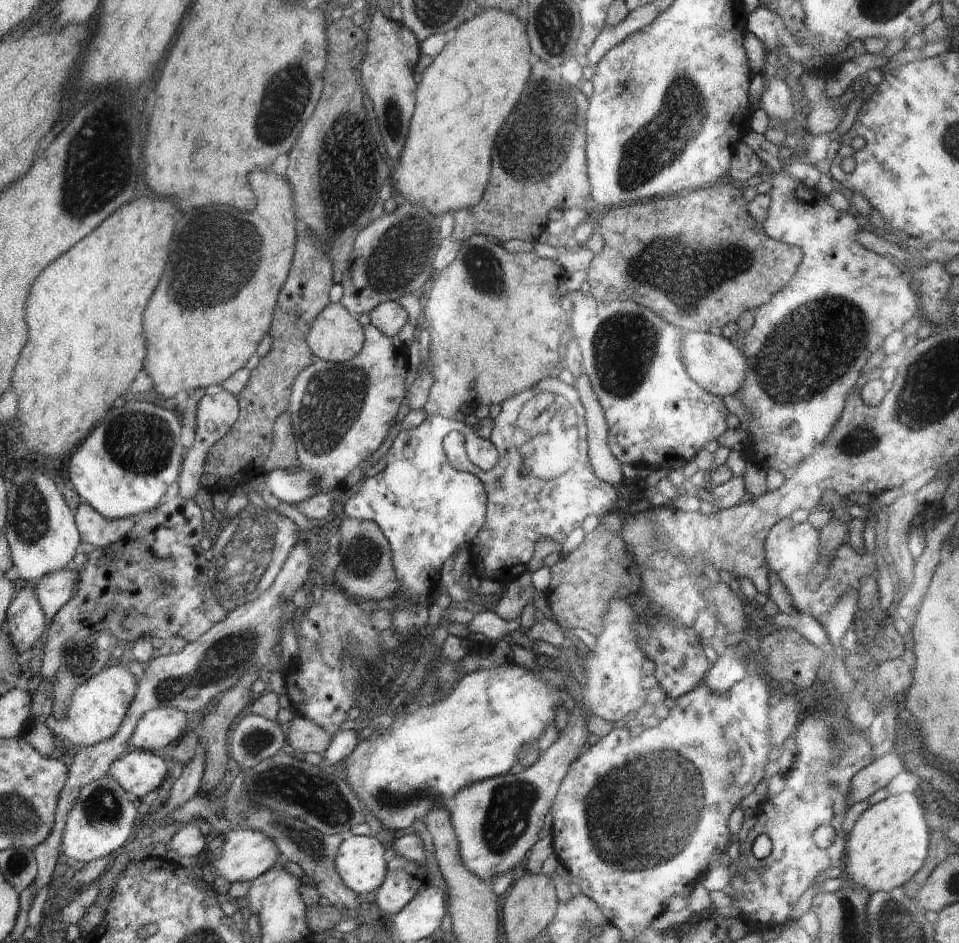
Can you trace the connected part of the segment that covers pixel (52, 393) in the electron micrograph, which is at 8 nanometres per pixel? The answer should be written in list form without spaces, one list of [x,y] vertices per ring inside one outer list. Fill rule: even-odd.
[[[142,198],[138,202],[130,202],[130,204],[126,204],[126,208],[120,208],[118,212],[114,212],[114,216],[110,216],[110,220],[106,220],[106,224],[102,224],[102,228],[96,228],[90,236],[86,236],[86,240],[82,240],[82,244],[76,244],[74,248],[70,248],[70,252],[66,252],[66,256],[60,256],[58,260],[54,260],[54,264],[50,264],[50,268],[46,268],[46,272],[42,272],[42,280],[38,280],[38,288],[34,288],[34,296],[30,296],[30,332],[32,332],[30,344],[26,344],[26,352],[22,352],[22,364],[18,364],[18,376],[14,376],[14,392],[20,402],[18,404],[20,406],[18,420],[22,422],[22,436],[28,446],[40,448],[38,452],[42,452],[46,456],[58,456],[64,450],[76,446],[78,442],[82,442],[88,436],[88,432],[106,414],[106,410],[112,406],[112,402],[118,396],[122,396],[134,382],[136,374],[140,372],[140,368],[144,366],[144,360],[146,360],[142,314],[144,314],[144,308],[164,272],[164,264],[168,260],[168,244],[170,244],[172,232],[174,232],[174,214],[176,212],[178,212],[178,208],[168,198],[154,198],[154,200]]]

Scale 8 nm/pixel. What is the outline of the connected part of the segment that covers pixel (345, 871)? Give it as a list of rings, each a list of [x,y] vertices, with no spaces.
[[[371,834],[350,835],[340,843],[335,867],[344,884],[357,895],[374,893],[384,882],[387,873],[385,847]]]

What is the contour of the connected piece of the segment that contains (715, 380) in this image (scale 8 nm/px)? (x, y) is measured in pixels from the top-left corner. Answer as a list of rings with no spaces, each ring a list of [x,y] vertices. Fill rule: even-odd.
[[[690,332],[682,340],[682,354],[688,374],[704,388],[712,390],[716,396],[722,398],[740,392],[744,384],[744,370],[746,370],[746,355],[736,348],[732,342],[728,342],[722,336],[706,334],[706,332]]]

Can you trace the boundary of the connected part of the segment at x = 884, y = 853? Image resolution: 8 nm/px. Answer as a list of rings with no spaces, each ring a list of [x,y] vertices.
[[[917,793],[890,795],[871,805],[856,821],[854,828],[845,836],[847,858],[846,876],[855,887],[864,887],[870,893],[891,892],[916,874],[928,852],[932,828],[926,820],[928,810],[922,796]]]

